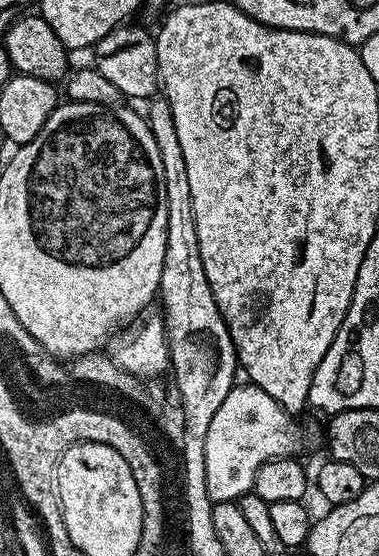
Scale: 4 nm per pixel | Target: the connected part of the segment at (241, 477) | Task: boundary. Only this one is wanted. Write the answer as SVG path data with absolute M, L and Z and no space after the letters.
M252 383L234 384L233 390L223 399L205 440L205 474L207 495L213 502L237 501L250 492L255 475L263 463L280 457L300 454L301 429L296 425L294 414L275 403L267 391Z

